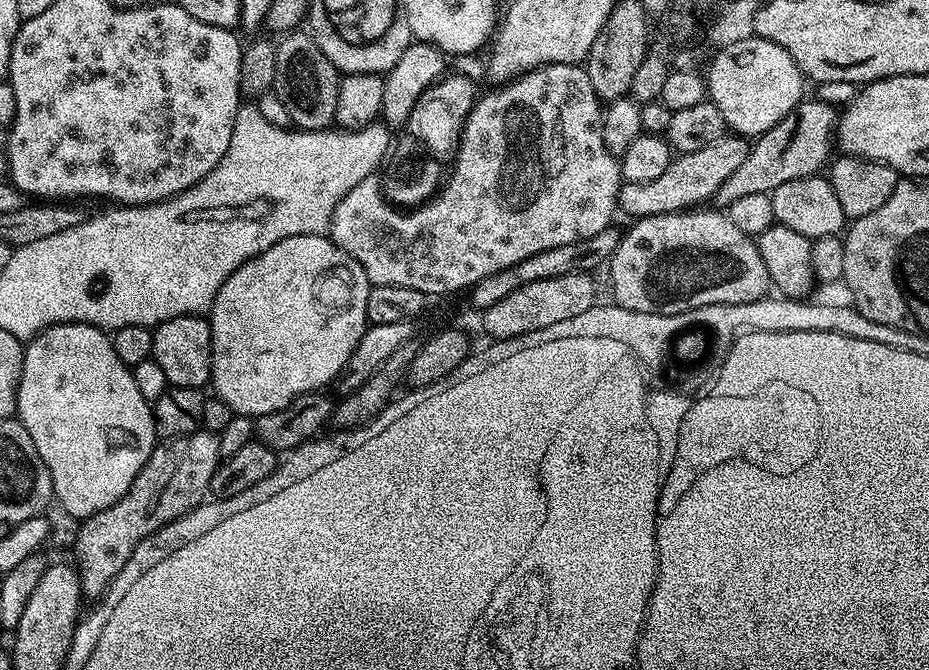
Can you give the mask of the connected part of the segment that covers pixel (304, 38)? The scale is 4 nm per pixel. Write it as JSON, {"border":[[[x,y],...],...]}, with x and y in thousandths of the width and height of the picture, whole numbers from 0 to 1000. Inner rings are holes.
{"border":[[[315,45],[297,66],[297,103],[294,133],[298,146],[311,167],[313,184],[323,194],[349,194],[362,178],[364,128],[367,109],[342,75],[335,52],[327,45]],[[354,184],[354,185],[353,185]]]}

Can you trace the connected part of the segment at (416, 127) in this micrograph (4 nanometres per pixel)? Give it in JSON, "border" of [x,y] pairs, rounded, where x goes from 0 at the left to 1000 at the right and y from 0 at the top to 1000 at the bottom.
{"border":[[[492,107],[475,115],[455,137],[446,155],[442,176],[438,182],[440,199],[459,218],[462,234],[475,242],[485,240],[495,218],[499,181],[515,148],[513,124]]]}

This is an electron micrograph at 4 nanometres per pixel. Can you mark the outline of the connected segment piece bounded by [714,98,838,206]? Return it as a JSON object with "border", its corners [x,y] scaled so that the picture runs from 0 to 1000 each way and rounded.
{"border":[[[877,146],[862,148],[856,164],[842,176],[842,182],[808,210],[803,242],[799,242],[799,248],[794,248],[794,254],[790,254],[790,260],[786,260],[786,266],[773,278],[770,303],[785,307],[794,296],[807,290],[830,290],[846,272],[879,261],[884,255],[883,249],[887,243],[888,249],[897,231],[901,184],[902,167],[897,157]]]}

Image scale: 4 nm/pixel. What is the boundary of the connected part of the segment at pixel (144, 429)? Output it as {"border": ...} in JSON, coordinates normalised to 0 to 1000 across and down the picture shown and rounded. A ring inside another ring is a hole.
{"border":[[[56,484],[52,490],[46,490],[40,501],[26,513],[26,539],[24,540],[24,564],[22,575],[17,578],[19,601],[17,604],[17,621],[24,636],[30,639],[32,655],[37,660],[41,678],[54,699],[56,712],[56,739],[59,751],[66,752],[70,758],[71,769],[83,770],[83,778],[89,779],[95,772],[105,767],[110,758],[123,755],[125,746],[133,742],[133,734],[140,731],[144,713],[149,713],[151,699],[157,696],[159,676],[167,672],[170,661],[170,646],[168,643],[168,630],[161,624],[164,603],[157,594],[153,594],[153,587],[149,584],[147,573],[144,572],[144,558],[141,548],[135,546],[131,534],[123,528],[117,497],[110,490],[102,490],[100,484]]]}

